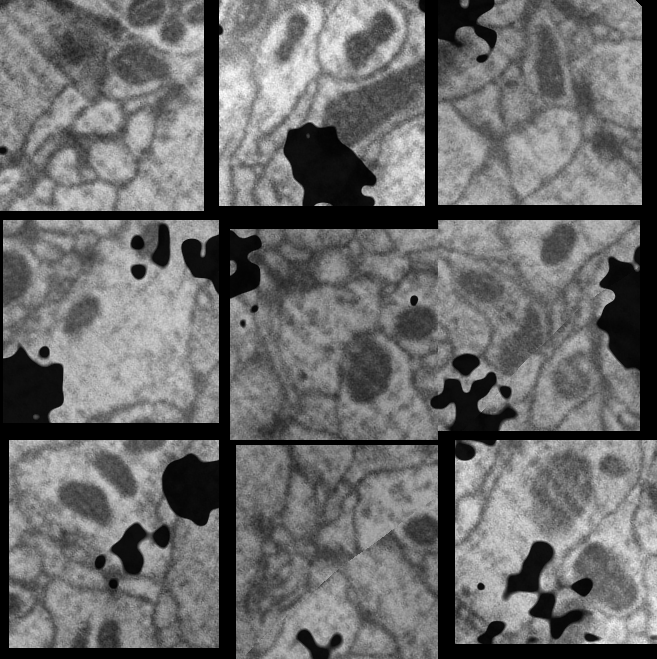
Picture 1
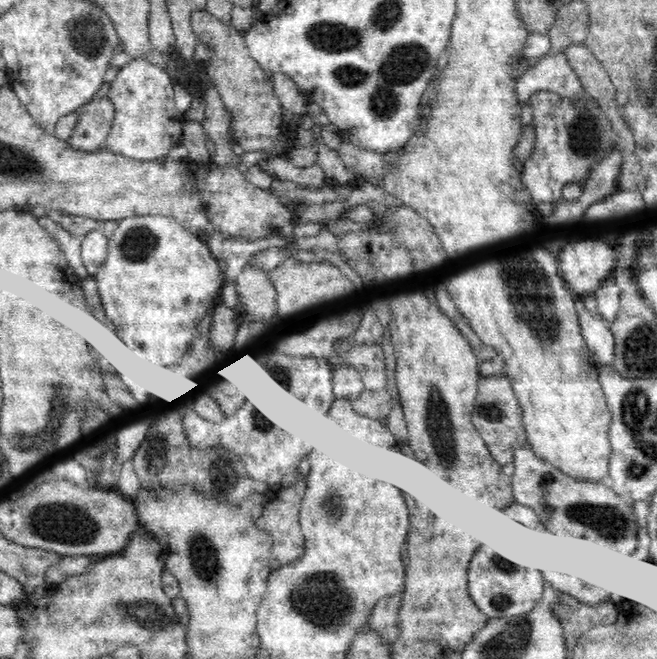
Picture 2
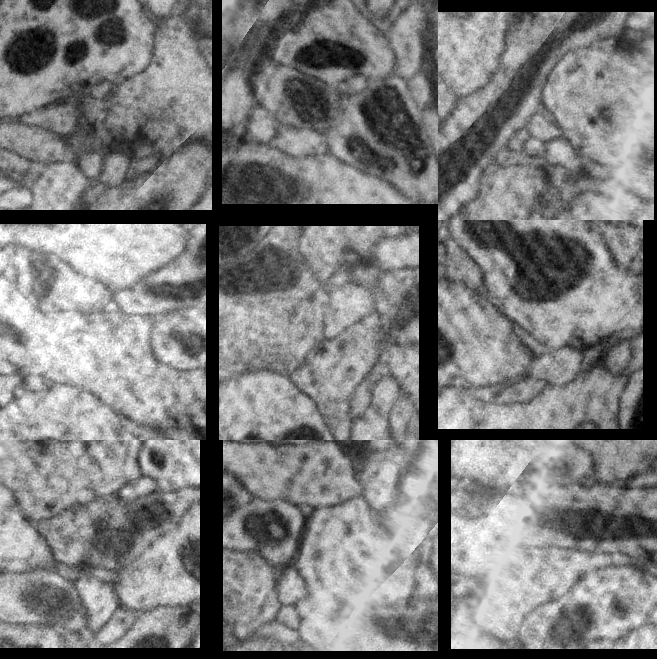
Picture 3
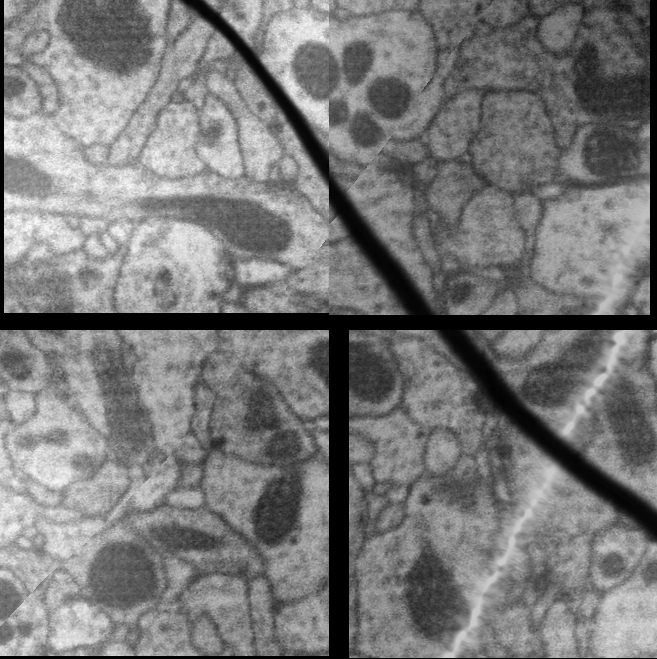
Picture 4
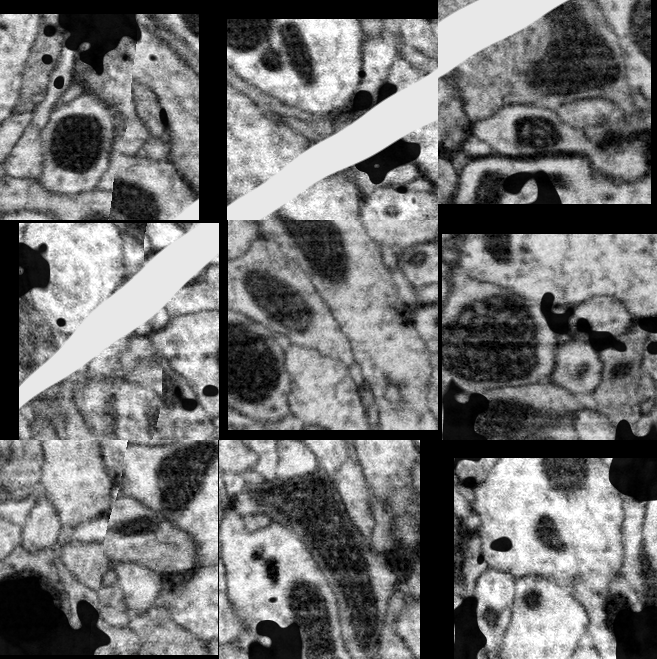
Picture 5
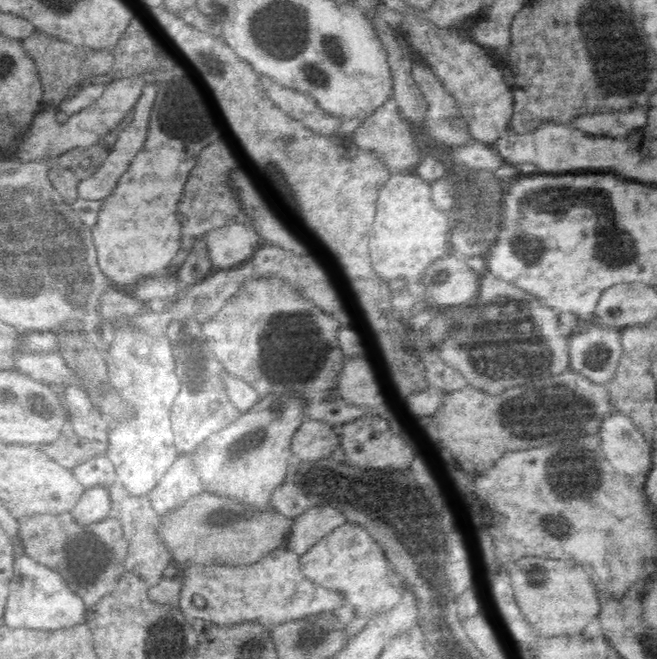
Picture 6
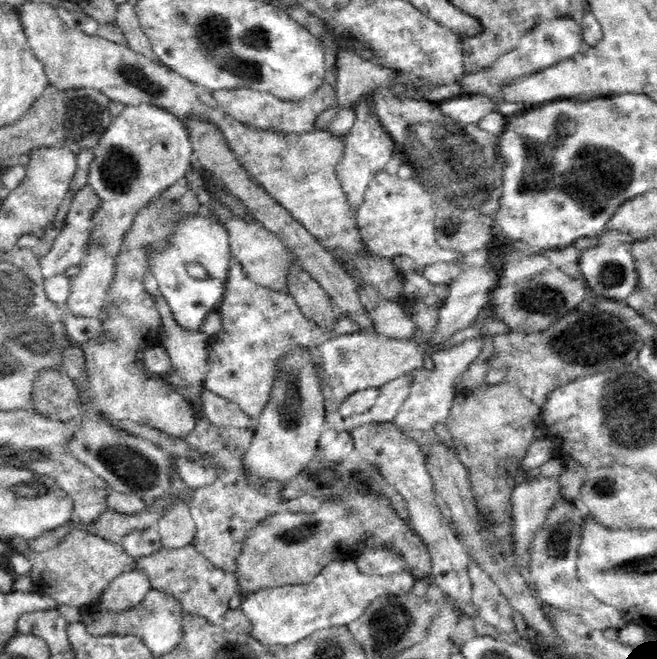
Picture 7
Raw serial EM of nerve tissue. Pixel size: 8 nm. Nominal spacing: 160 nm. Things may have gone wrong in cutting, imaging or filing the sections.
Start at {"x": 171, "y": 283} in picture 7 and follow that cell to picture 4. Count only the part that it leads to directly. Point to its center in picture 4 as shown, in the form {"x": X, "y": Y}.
{"x": 251, "y": 272}

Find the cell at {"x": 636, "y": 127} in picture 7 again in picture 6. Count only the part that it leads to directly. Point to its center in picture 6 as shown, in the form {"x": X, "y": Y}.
{"x": 570, "y": 238}

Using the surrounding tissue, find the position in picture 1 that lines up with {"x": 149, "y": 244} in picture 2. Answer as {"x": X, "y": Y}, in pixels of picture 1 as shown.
{"x": 416, "y": 528}

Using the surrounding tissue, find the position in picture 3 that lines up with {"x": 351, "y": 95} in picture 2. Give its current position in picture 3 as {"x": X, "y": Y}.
{"x": 98, "y": 60}

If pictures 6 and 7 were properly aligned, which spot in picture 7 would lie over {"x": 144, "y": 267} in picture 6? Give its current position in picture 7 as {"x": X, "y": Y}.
{"x": 120, "y": 329}

